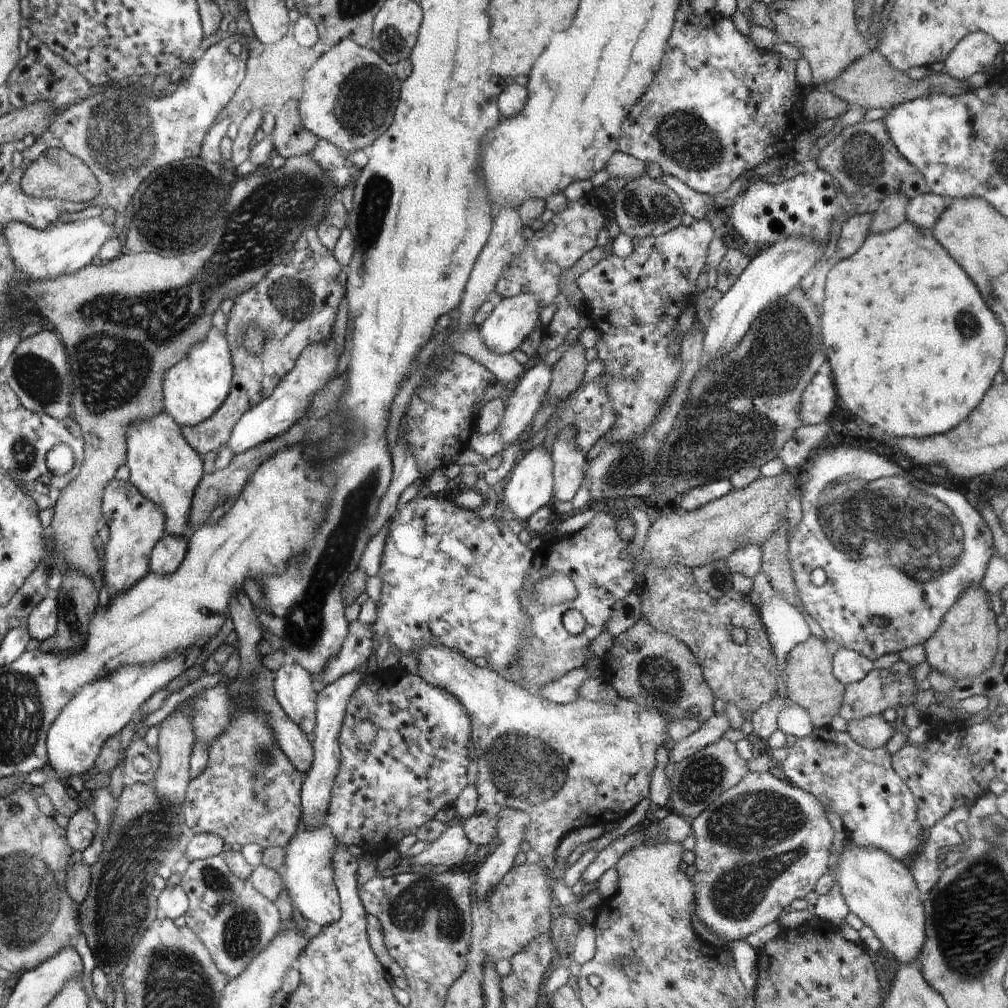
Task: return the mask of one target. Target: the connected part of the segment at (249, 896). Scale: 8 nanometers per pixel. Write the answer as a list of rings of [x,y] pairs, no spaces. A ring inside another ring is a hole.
[[[222,855],[207,859],[194,859],[183,876],[179,884],[189,898],[189,909],[183,914],[187,927],[204,943],[218,970],[227,976],[227,980],[238,978],[242,972],[246,971],[252,960],[278,936],[278,928],[280,928],[278,910],[274,908],[270,900],[254,888],[249,878],[242,880],[241,877],[237,877],[229,869]]]

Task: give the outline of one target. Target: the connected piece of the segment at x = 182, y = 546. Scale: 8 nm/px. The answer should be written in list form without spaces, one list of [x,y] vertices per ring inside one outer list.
[[[166,532],[154,545],[149,558],[149,570],[163,575],[172,574],[184,560],[188,541],[183,536]]]

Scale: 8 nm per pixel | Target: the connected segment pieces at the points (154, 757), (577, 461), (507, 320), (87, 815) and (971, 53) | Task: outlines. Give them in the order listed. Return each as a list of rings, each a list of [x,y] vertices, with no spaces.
[[[133,737],[127,749],[124,750],[124,775],[134,783],[152,783],[160,760],[159,752],[150,749],[146,741]]]
[[[574,427],[563,428],[551,446],[553,460],[553,496],[562,502],[572,500],[588,468],[588,459],[575,440]]]
[[[527,292],[503,298],[478,326],[480,339],[493,353],[511,353],[536,328],[542,308],[539,298]]]
[[[80,808],[72,817],[66,827],[69,836],[69,845],[74,850],[83,852],[92,846],[96,839],[98,824],[94,812],[88,808]]]
[[[978,31],[966,35],[946,57],[942,72],[955,79],[967,81],[972,74],[983,72],[993,64],[1003,46],[990,35]]]

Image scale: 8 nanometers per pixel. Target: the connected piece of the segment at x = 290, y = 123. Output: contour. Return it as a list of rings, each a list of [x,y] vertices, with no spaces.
[[[299,98],[292,99],[279,110],[274,131],[270,134],[274,154],[286,159],[298,155],[310,155],[319,138],[303,124],[298,112]]]

